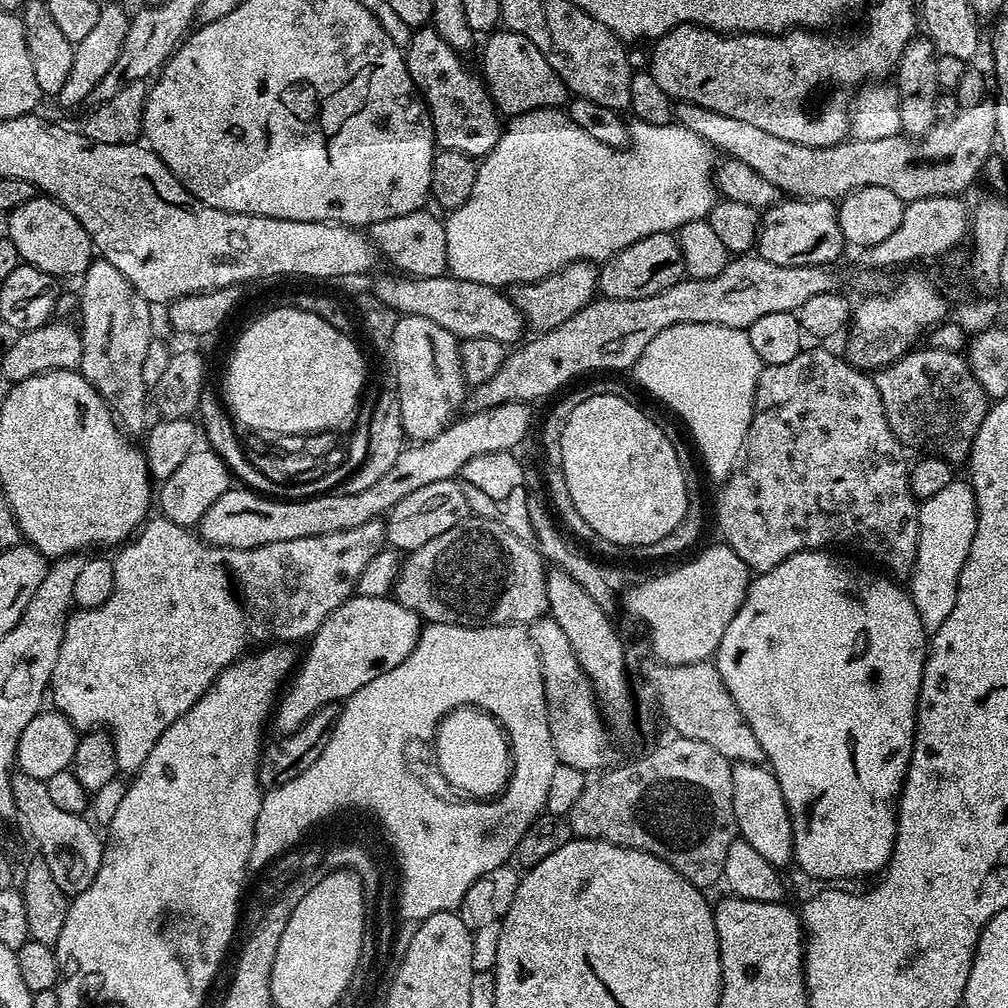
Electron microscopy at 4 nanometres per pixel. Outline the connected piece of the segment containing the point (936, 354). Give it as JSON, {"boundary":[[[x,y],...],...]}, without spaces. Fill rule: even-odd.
{"boundary":[[[920,346],[879,369],[874,379],[886,410],[886,422],[890,422],[890,430],[905,449],[938,453],[953,466],[967,461],[978,426],[988,413],[990,397],[961,353]]]}

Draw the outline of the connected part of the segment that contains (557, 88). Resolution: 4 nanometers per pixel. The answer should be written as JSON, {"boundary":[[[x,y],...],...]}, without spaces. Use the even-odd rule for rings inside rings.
{"boundary":[[[497,30],[487,37],[484,44],[484,68],[482,79],[488,85],[492,102],[505,117],[521,116],[530,110],[543,108],[563,109],[570,99],[568,87],[558,74],[542,58],[542,50],[517,32]]]}

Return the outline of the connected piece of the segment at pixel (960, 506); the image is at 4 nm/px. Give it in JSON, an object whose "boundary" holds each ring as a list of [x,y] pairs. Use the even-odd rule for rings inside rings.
{"boundary":[[[953,478],[946,490],[934,494],[934,498],[926,498],[919,505],[919,509],[918,554],[910,577],[910,595],[918,610],[918,618],[922,618],[924,631],[931,634],[940,629],[942,622],[950,618],[950,610],[954,610],[958,578],[962,574],[962,566],[966,566],[966,554],[970,554],[970,542],[974,542],[976,533],[976,495],[972,492],[971,483],[964,481],[963,484],[960,478]]]}

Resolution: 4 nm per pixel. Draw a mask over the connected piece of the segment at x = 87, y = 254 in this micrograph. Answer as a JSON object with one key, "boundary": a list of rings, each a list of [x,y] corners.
{"boundary":[[[43,194],[37,195],[36,199],[7,213],[6,220],[7,239],[14,242],[23,263],[57,278],[83,277],[84,271],[92,265],[92,239],[86,234],[82,222],[78,222],[78,218],[74,218],[74,214],[70,214],[70,210],[63,208],[57,200],[50,200]]]}

